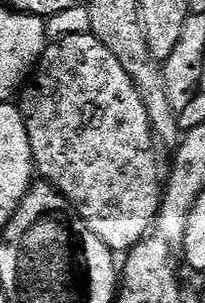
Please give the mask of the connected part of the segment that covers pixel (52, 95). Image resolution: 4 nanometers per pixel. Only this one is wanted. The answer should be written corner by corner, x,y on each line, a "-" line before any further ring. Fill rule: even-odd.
91,32
83,35
67,35
47,44
31,80
24,86
23,92
20,94
19,108
27,131
36,176
42,182
54,185
72,203
73,208
83,219
83,223
87,223
87,227
91,227
91,231
95,235
99,235
99,239
103,239
103,243
107,243
107,247
113,250
114,254
128,254
130,249
134,249
140,241
149,236
149,230
153,228
153,221
161,206
163,192
163,169
161,173
161,161
157,158
158,146
155,144
151,123
147,119
147,107
143,107
143,99
139,99
139,91
135,87
135,83
131,83
131,75
127,75
127,71
123,71
119,59
115,59
115,55
111,55
111,51
107,51
107,47
103,47
103,43
99,43
96,35

